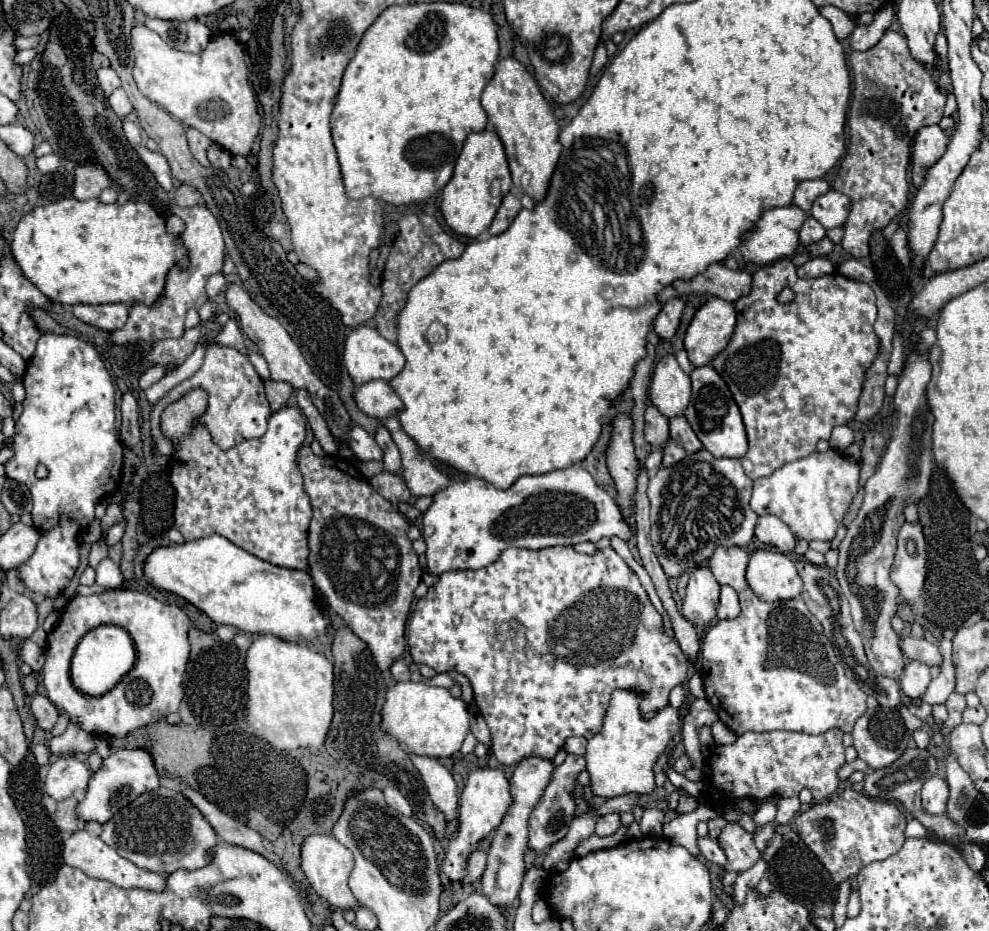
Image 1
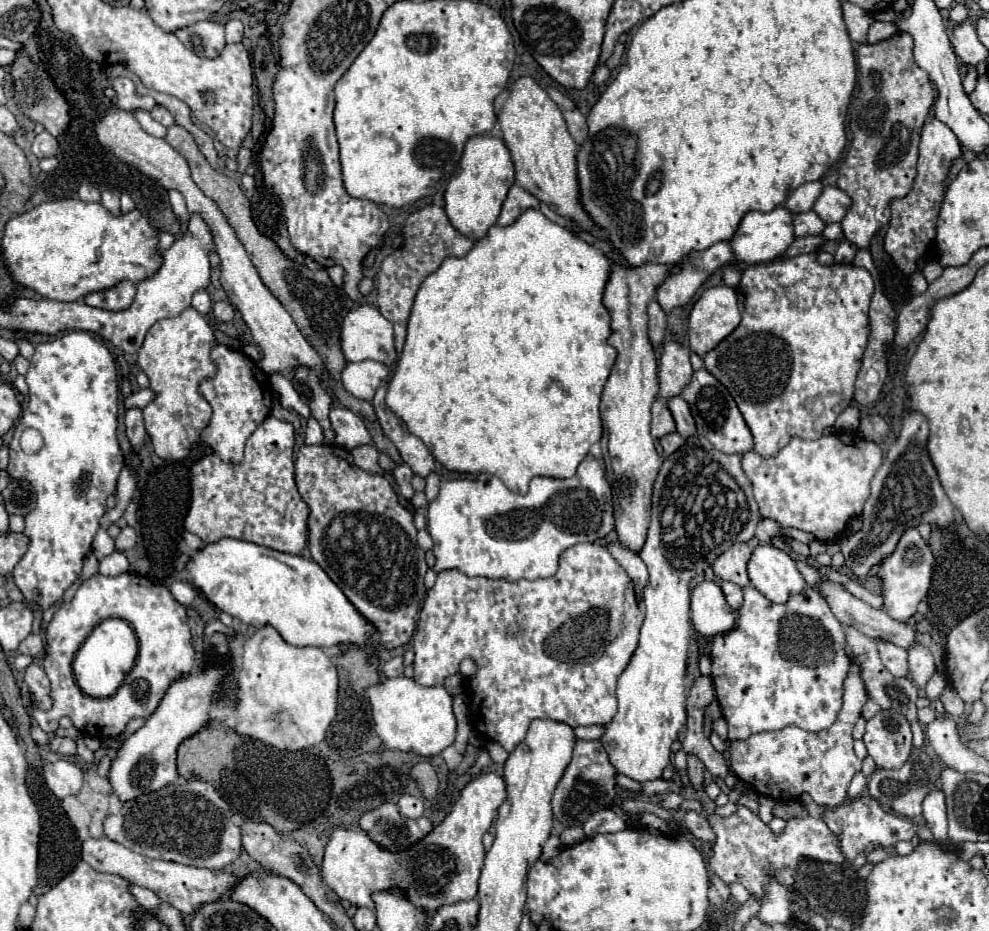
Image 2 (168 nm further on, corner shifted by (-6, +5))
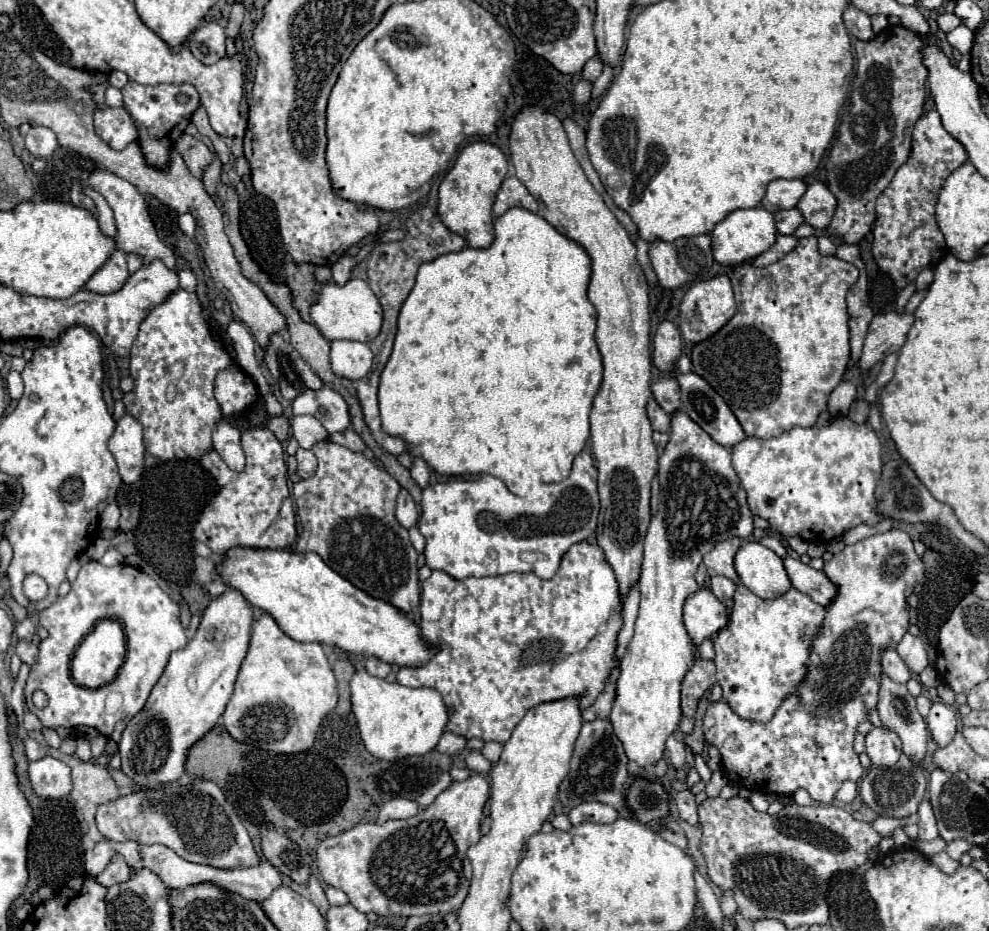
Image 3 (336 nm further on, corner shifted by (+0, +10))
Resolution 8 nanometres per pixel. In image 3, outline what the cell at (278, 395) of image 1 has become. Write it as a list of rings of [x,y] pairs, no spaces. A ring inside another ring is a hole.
[[[285,415],[267,417],[267,427],[277,435],[279,441],[285,441],[289,437],[289,419]]]

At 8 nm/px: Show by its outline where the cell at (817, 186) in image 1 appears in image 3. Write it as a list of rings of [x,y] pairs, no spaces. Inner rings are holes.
[[[775,179],[769,183],[767,187],[767,195],[761,201],[761,207],[777,213],[779,209],[793,209],[799,203],[799,197],[803,197],[803,193],[807,191],[807,185],[799,179]]]

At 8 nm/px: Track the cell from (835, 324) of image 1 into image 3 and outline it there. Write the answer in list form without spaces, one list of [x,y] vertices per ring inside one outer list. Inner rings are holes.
[[[805,237],[799,239],[797,247],[783,259],[779,259],[777,263],[769,265],[769,267],[753,267],[751,263],[743,263],[737,265],[733,269],[731,275],[731,285],[735,291],[735,301],[737,301],[737,313],[735,317],[723,325],[715,335],[711,335],[709,339],[697,343],[691,351],[691,361],[693,361],[693,371],[699,373],[703,379],[707,379],[711,383],[711,387],[727,401],[727,405],[731,407],[731,411],[735,413],[737,421],[741,423],[743,431],[747,437],[759,437],[759,439],[771,439],[771,437],[779,437],[783,431],[791,429],[791,427],[813,427],[819,413],[827,409],[827,401],[831,391],[843,381],[847,363],[849,363],[849,313],[847,313],[847,303],[845,297],[849,293],[849,289],[857,283],[859,279],[859,271],[855,265],[839,259],[839,257],[823,257],[817,251],[817,237]]]

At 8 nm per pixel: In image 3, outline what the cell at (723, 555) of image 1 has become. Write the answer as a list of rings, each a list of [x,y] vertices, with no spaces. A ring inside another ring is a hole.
[[[737,537],[717,543],[715,549],[703,557],[703,563],[705,563],[709,575],[723,575],[737,583],[739,575],[735,571],[733,559],[735,559],[735,553],[739,547],[741,547],[741,539],[737,539]]]

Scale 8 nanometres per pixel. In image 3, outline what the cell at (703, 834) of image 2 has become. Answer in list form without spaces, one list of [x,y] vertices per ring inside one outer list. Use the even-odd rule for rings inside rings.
[[[679,791],[675,795],[675,805],[679,811],[679,817],[683,821],[687,821],[689,825],[699,825],[699,817],[697,817],[697,803],[695,797],[689,791]]]

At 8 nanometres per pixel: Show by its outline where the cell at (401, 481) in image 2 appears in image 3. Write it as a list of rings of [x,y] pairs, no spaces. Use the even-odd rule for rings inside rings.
[[[401,489],[399,497],[397,497],[397,511],[395,511],[395,515],[397,515],[397,521],[399,521],[405,529],[417,525],[419,509],[417,509],[417,505],[415,505],[415,501],[413,501],[413,497],[409,495],[407,489]]]

